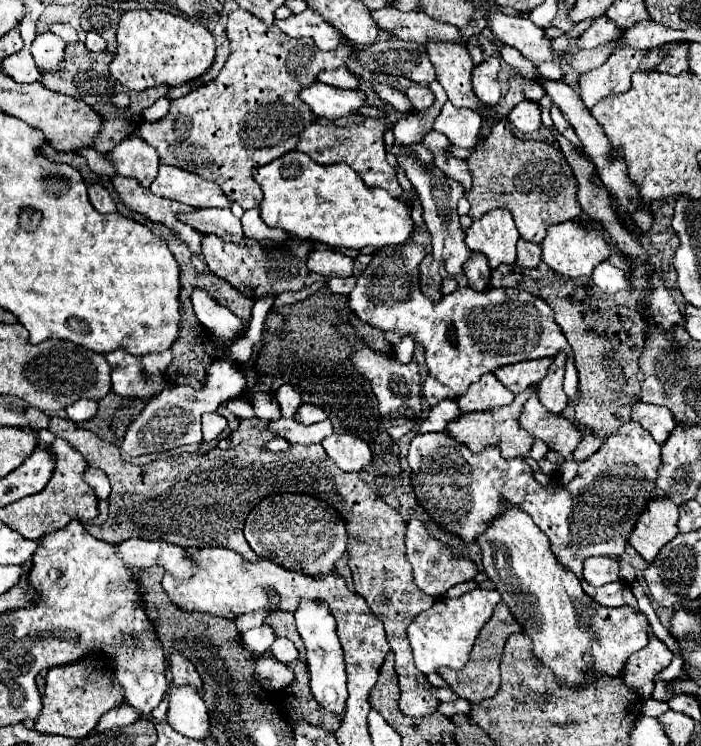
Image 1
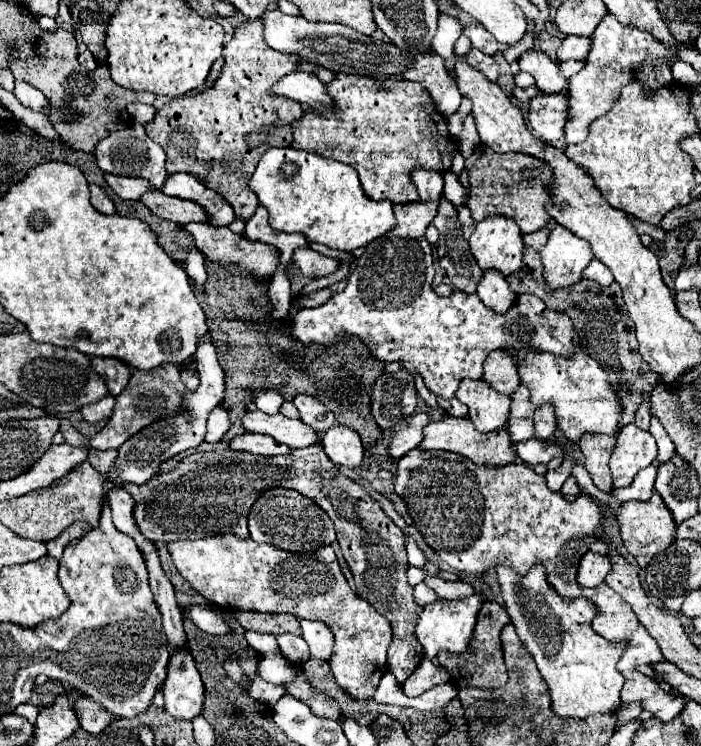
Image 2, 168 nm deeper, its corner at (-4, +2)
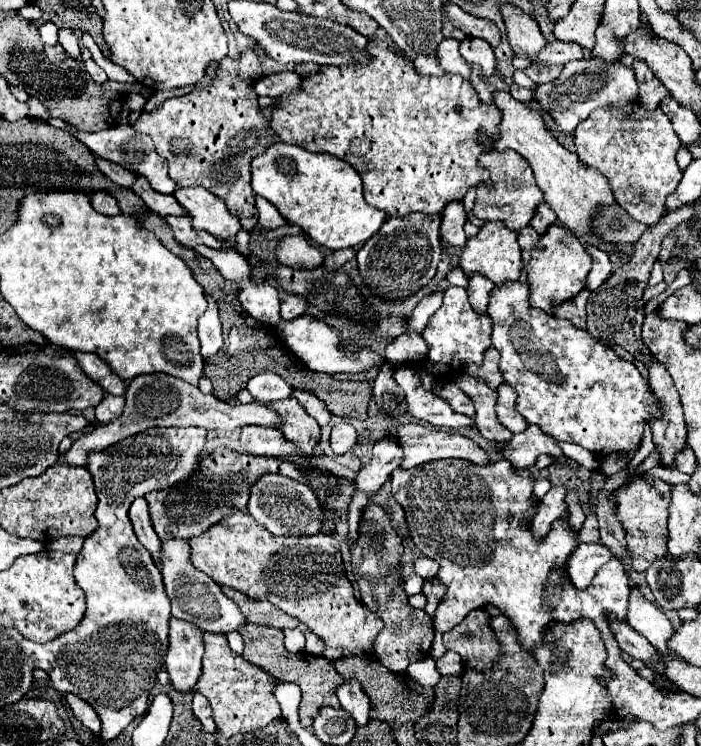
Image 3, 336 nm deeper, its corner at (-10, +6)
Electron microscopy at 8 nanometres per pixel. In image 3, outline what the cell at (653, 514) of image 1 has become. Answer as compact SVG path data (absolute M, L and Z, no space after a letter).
M629 477L625 485L613 491L613 499L615 499L615 515L625 529L631 569L643 573L651 567L653 561L667 555L667 541L669 541L667 517L669 517L669 503L671 503L671 485L661 479L649 483L643 479L633 481L633 477Z

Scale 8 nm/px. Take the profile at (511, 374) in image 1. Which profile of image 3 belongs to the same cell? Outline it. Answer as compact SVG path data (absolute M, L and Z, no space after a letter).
M489 347L485 351L485 357L483 357L483 363L481 365L467 363L465 365L465 371L469 375L473 375L473 377L483 379L491 389L497 389L503 383L503 375L499 373L499 353L493 347Z

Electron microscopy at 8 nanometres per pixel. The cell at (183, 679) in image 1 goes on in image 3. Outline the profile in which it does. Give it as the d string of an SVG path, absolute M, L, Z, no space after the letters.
M137 497L129 509L129 517L131 517L131 523L135 527L135 535L137 539L147 547L147 551L151 551L153 559L159 561L159 545L161 545L161 539L157 537L153 525L151 525L151 519L149 519L149 511L147 511L147 501L143 497Z

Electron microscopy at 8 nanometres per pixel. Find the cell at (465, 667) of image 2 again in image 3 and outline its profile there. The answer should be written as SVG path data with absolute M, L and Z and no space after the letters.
M483 609L471 611L455 629L443 633L443 645L461 655L473 669L489 669L499 655L499 645L489 627L489 615Z

